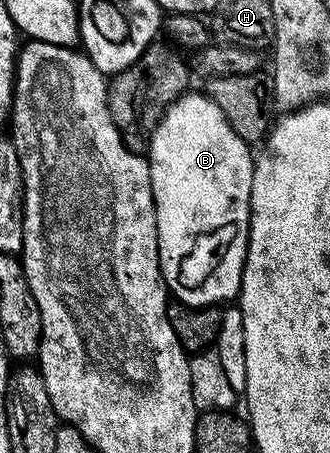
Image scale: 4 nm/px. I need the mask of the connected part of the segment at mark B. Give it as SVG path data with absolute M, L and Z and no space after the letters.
M184 93L175 104L163 114L162 121L151 134L151 150L149 162L151 165L151 184L153 185L153 201L155 202L155 216L157 217L157 245L159 246L159 264L163 281L167 284L167 290L175 295L184 304L184 308L213 307L227 305L238 296L239 286L243 280L243 266L247 260L247 238L251 232L251 190L253 189L253 173L255 172L255 159L252 148L229 125L225 113L221 113L218 105L211 100L206 93L191 95Z

